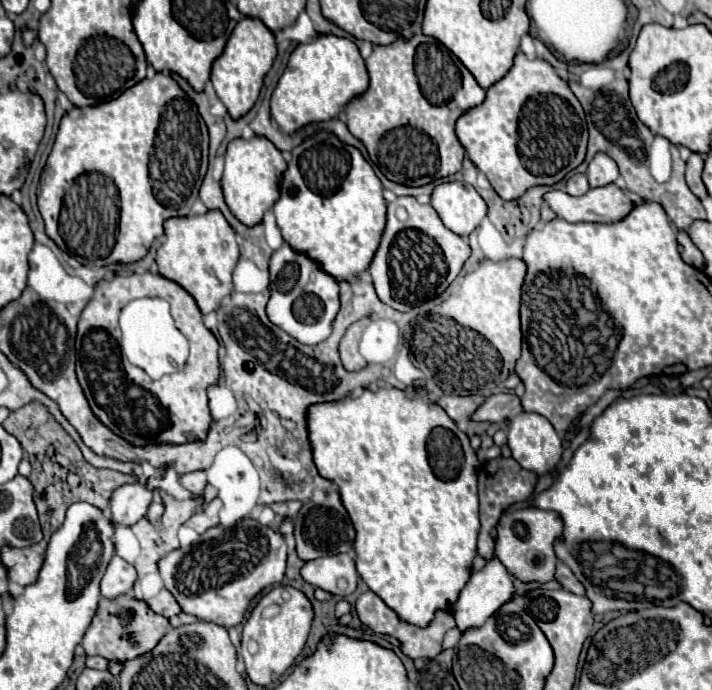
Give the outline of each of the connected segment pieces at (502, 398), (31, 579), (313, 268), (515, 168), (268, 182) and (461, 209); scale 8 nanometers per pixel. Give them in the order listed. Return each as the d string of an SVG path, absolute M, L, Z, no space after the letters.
M511 392L489 396L471 416L473 422L501 422L505 418L511 418L519 410L519 398Z
M3 548L1 560L9 570L11 582L17 582L21 586L29 586L29 584L37 582L45 554L35 552L31 548Z
M283 244L273 252L269 262L271 274L271 298L267 306L269 320L281 326L287 334L305 344L317 344L331 334L331 322L339 310L339 284L325 274L315 262L291 250Z
M519 52L519 54L515 56L515 64L513 64L513 68L505 74L505 78L501 78L497 84L493 84L493 86L487 90L485 102L483 102L481 106L465 112L465 114L457 120L457 128L455 128L455 130L457 130L457 138L459 138L461 146L463 146L463 148L467 150L467 154L469 154L471 162L477 166L477 170L481 170L481 172L487 176L487 180L491 182L493 190L495 190L503 200L519 200L519 198L521 198L529 188L533 188L533 186L551 186L551 184L561 182L573 168L577 168L577 166L585 160L585 152L587 152L587 122L585 122L585 114L583 114L583 108L581 108L579 100L577 100L575 94L569 90L569 84L555 74L555 70L553 70L551 64L547 64L545 60L539 60L539 58L529 60L523 52Z
M253 136L251 140L233 140L225 154L225 172L221 178L223 196L231 214L245 226L261 224L265 212L271 210L273 204L279 200L279 182L281 172L285 170L287 164L281 152L267 138Z
M439 184L433 190L431 204L443 224L459 236L469 236L487 216L487 204L471 184Z

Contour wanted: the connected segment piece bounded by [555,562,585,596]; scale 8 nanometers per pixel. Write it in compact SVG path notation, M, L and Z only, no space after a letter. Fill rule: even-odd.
M563 562L557 564L557 574L555 574L555 578L561 582L561 586L563 586L565 590L569 590L569 592L573 592L573 594L577 594L577 596L585 596L585 586L575 578L575 574L571 572L571 568L569 568L567 564L563 564Z

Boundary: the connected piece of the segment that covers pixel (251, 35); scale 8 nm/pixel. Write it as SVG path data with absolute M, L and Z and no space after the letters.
M243 18L235 26L221 58L217 58L217 62L213 62L213 70L211 70L213 88L233 120L243 118L255 106L261 86L263 86L263 78L271 70L275 56L277 56L275 36L261 20Z

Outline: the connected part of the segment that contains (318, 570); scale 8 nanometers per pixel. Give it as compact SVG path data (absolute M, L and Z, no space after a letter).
M335 554L305 562L301 576L305 582L335 596L349 596L357 588L357 570L351 554Z

